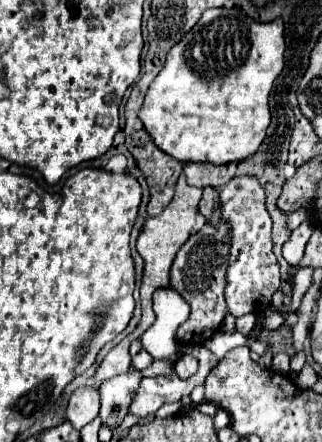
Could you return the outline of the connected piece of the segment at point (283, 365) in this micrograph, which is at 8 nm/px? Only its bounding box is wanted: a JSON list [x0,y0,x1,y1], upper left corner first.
[272,352,290,374]

